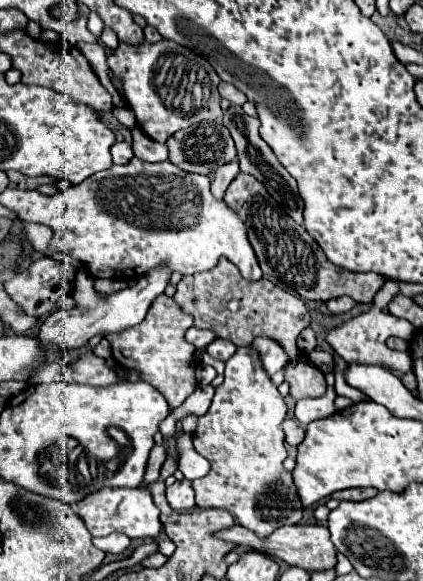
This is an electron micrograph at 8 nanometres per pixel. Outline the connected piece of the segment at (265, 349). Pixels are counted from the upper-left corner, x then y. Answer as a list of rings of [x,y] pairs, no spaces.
[[[259,335],[259,337],[255,337],[253,345],[257,345],[257,351],[261,353],[261,361],[265,365],[265,371],[269,375],[277,373],[289,361],[289,355],[281,347],[281,343],[275,341],[275,339],[271,339],[271,337]]]

